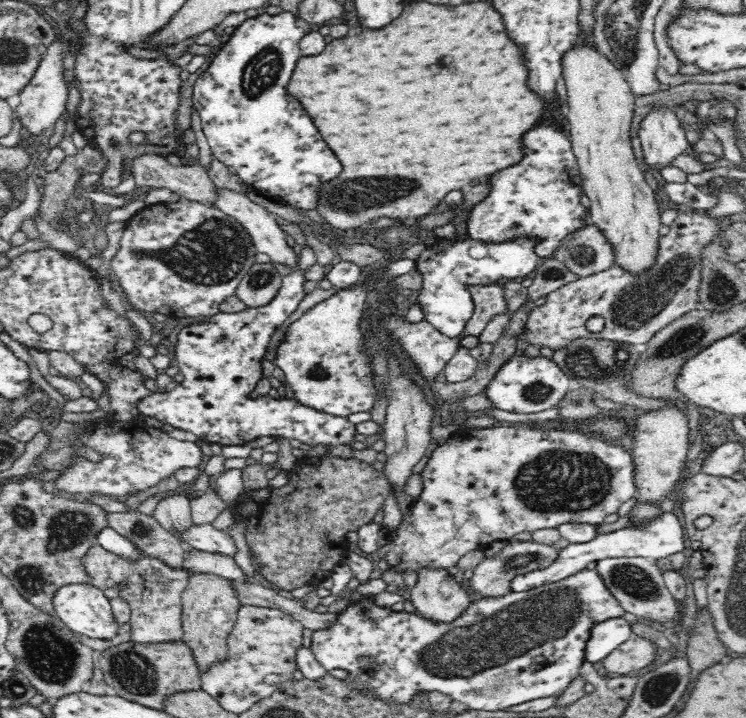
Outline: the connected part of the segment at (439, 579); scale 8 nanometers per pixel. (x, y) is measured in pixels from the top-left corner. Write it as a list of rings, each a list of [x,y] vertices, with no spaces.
[[[418,567],[416,583],[410,587],[416,613],[438,622],[452,622],[472,603],[473,593],[459,583],[448,569]]]

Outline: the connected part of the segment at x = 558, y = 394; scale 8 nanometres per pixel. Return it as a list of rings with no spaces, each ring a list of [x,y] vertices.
[[[525,353],[513,354],[506,359],[488,381],[483,395],[494,408],[516,414],[534,414],[548,410],[559,403],[564,393],[570,388],[568,376],[550,357]]]

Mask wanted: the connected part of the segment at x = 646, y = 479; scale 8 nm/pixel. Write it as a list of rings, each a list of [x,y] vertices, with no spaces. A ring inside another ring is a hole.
[[[670,404],[662,410],[648,410],[637,421],[634,442],[634,467],[636,467],[636,487],[643,502],[662,500],[670,497],[673,488],[678,486],[678,478],[684,466],[688,452],[687,434],[689,431],[689,419],[673,408]]]

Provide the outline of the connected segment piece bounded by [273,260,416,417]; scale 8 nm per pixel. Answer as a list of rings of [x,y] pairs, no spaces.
[[[414,260],[381,264],[375,271],[366,274],[363,280],[335,292],[288,326],[284,339],[276,349],[273,363],[284,373],[297,401],[318,412],[340,417],[369,412],[373,408],[376,391],[364,353],[366,345],[362,326],[366,296],[378,284],[387,284],[414,269]]]

